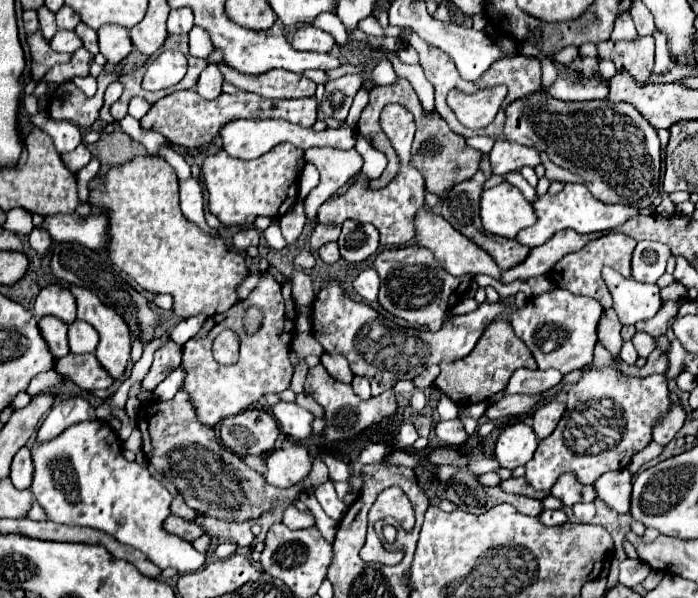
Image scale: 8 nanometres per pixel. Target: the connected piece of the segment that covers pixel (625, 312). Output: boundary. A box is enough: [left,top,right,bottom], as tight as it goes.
[604,268,662,324]

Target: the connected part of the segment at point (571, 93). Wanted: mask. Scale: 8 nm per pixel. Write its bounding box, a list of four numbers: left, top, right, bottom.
[548,56,608,102]

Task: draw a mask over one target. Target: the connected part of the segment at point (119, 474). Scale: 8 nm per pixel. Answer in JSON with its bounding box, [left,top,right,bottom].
[30,420,206,574]

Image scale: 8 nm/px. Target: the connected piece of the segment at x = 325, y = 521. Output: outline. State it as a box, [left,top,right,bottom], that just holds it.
[300,492,338,542]

